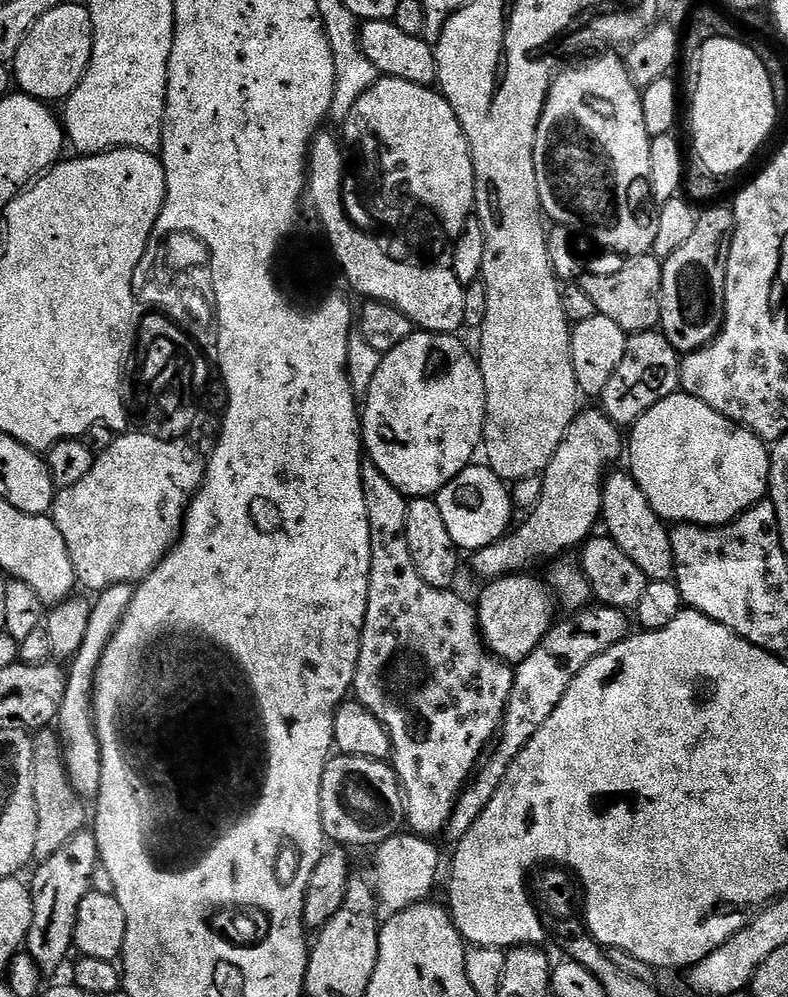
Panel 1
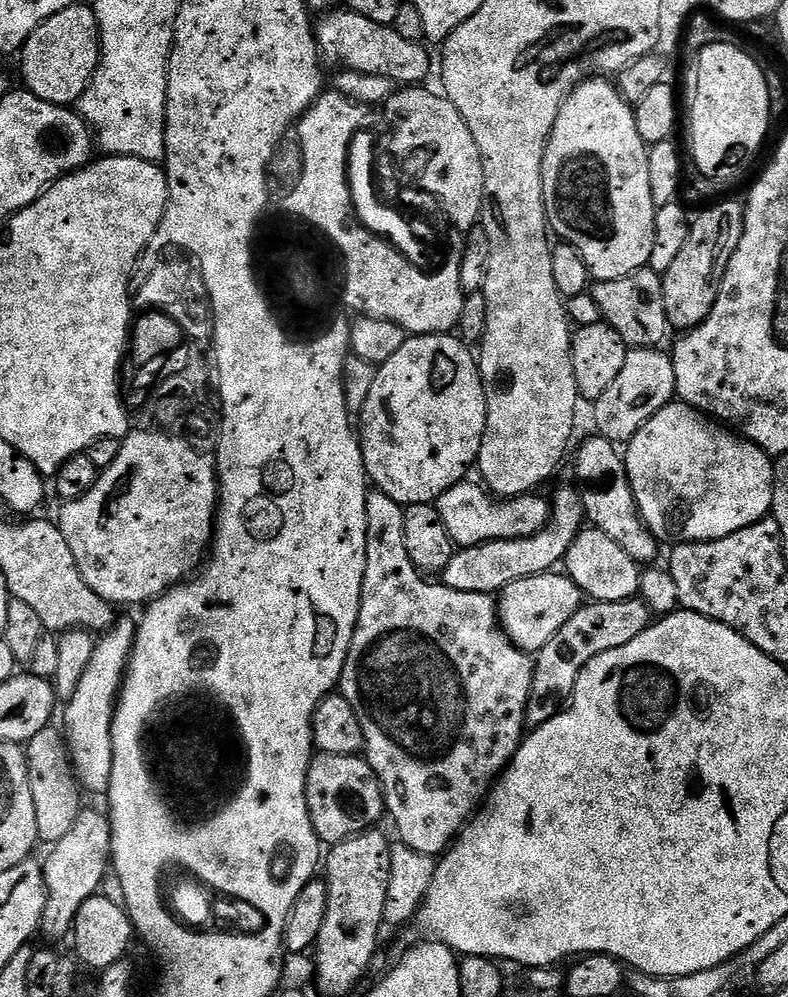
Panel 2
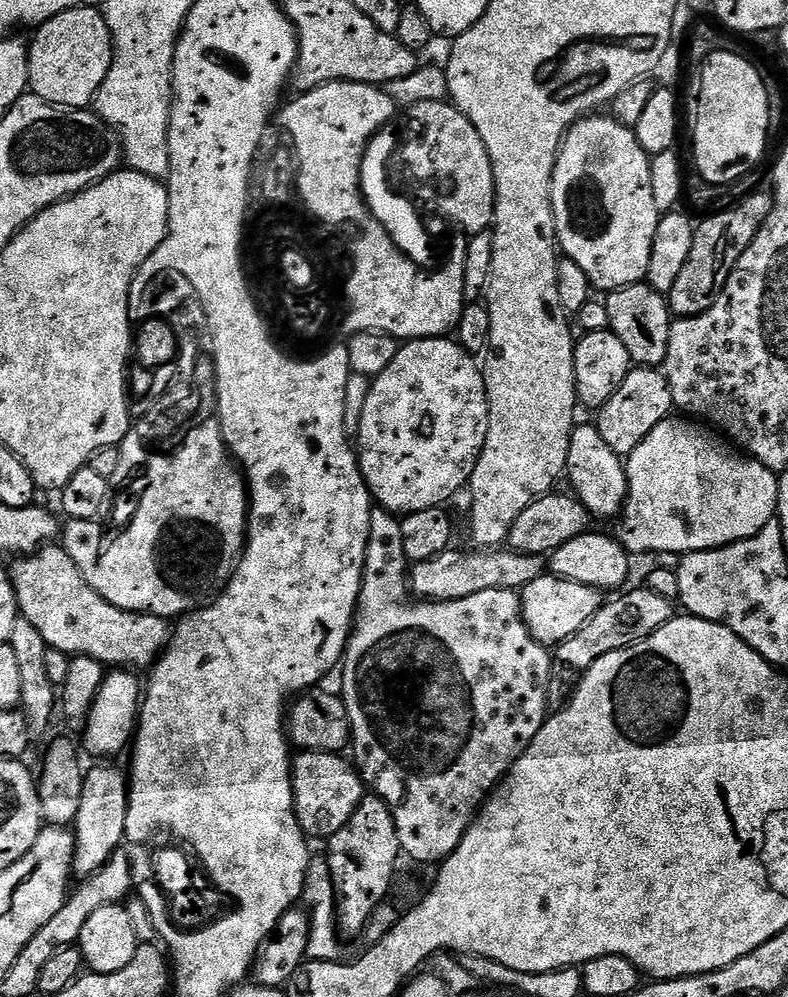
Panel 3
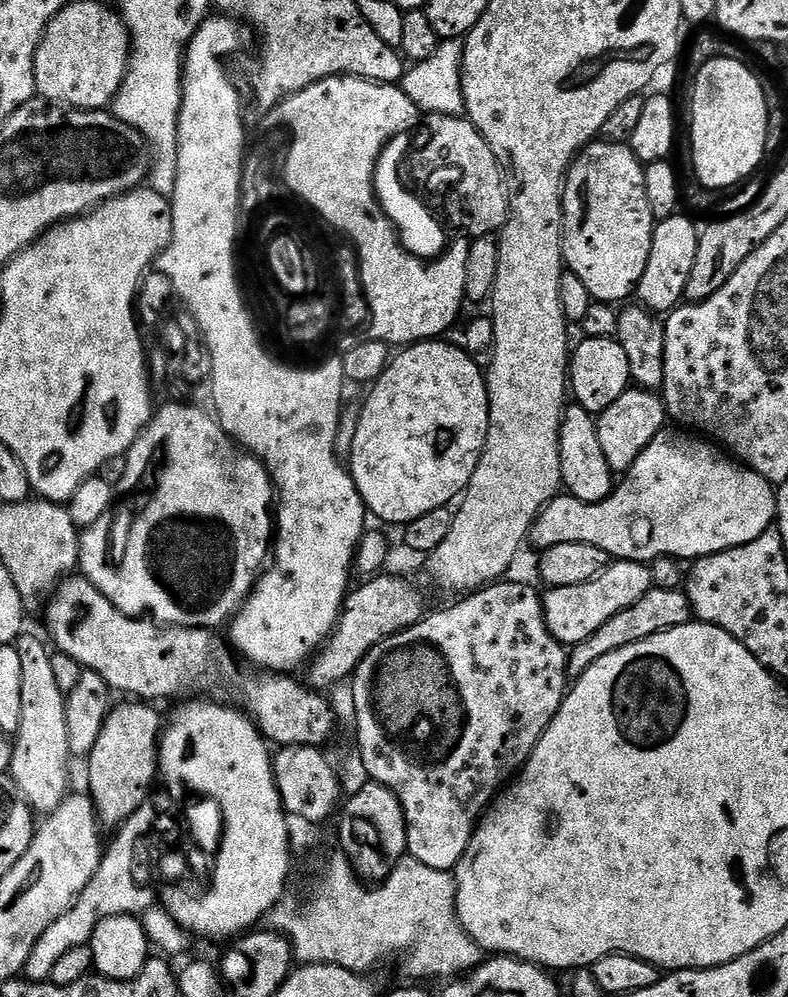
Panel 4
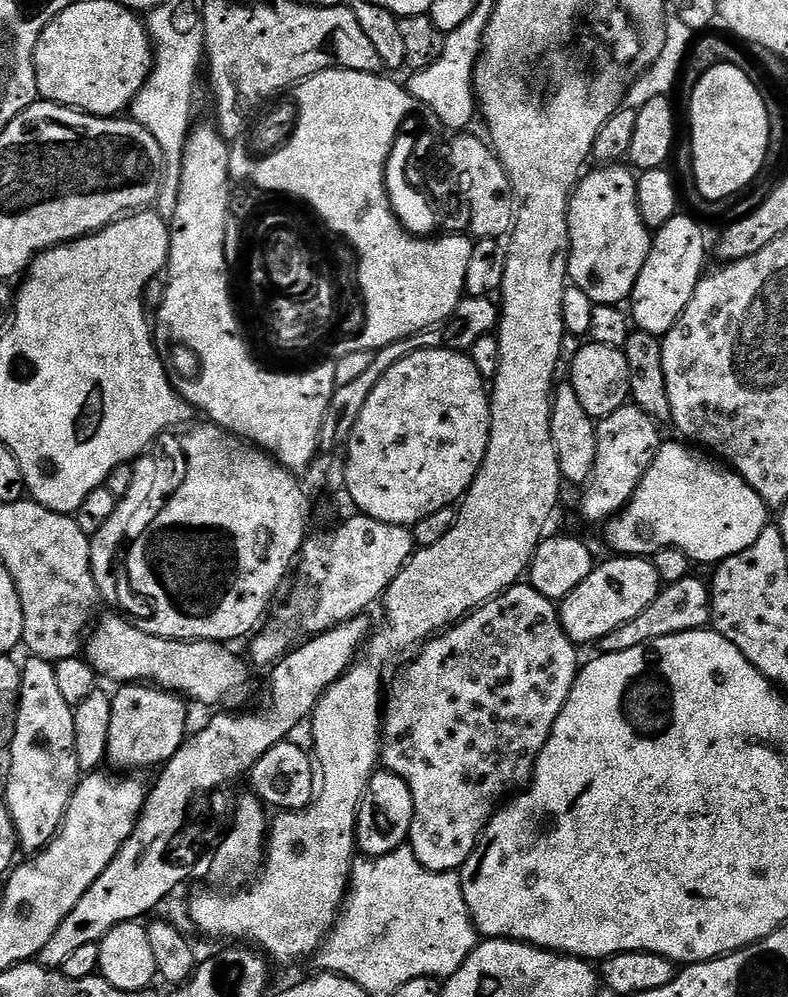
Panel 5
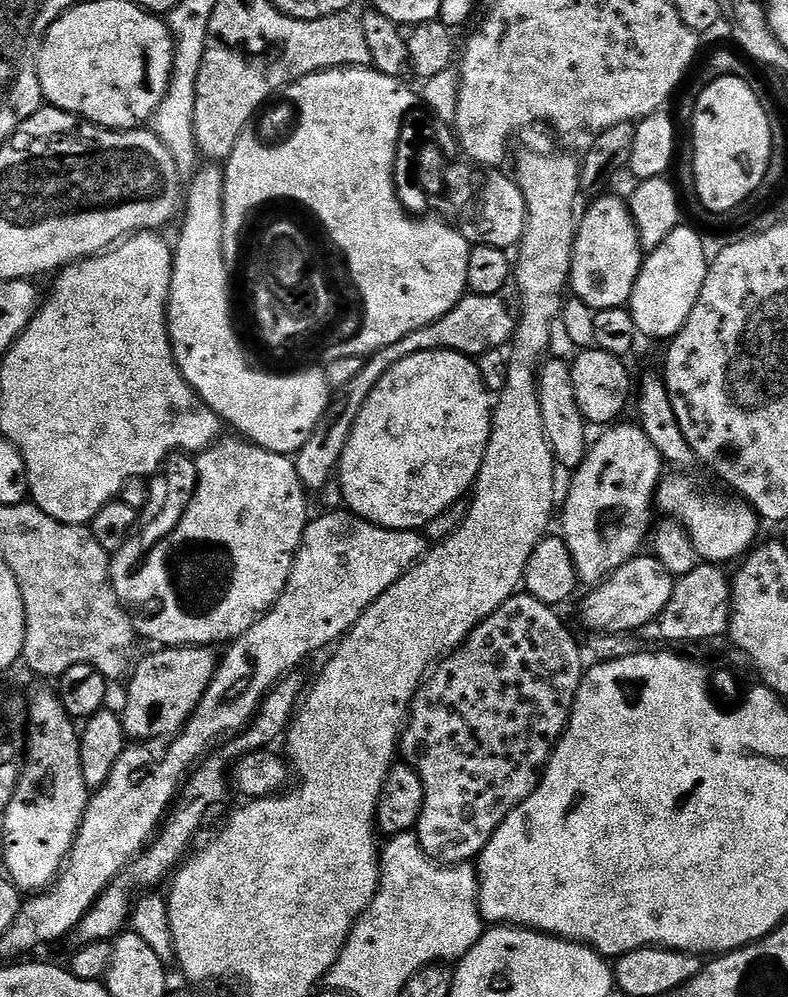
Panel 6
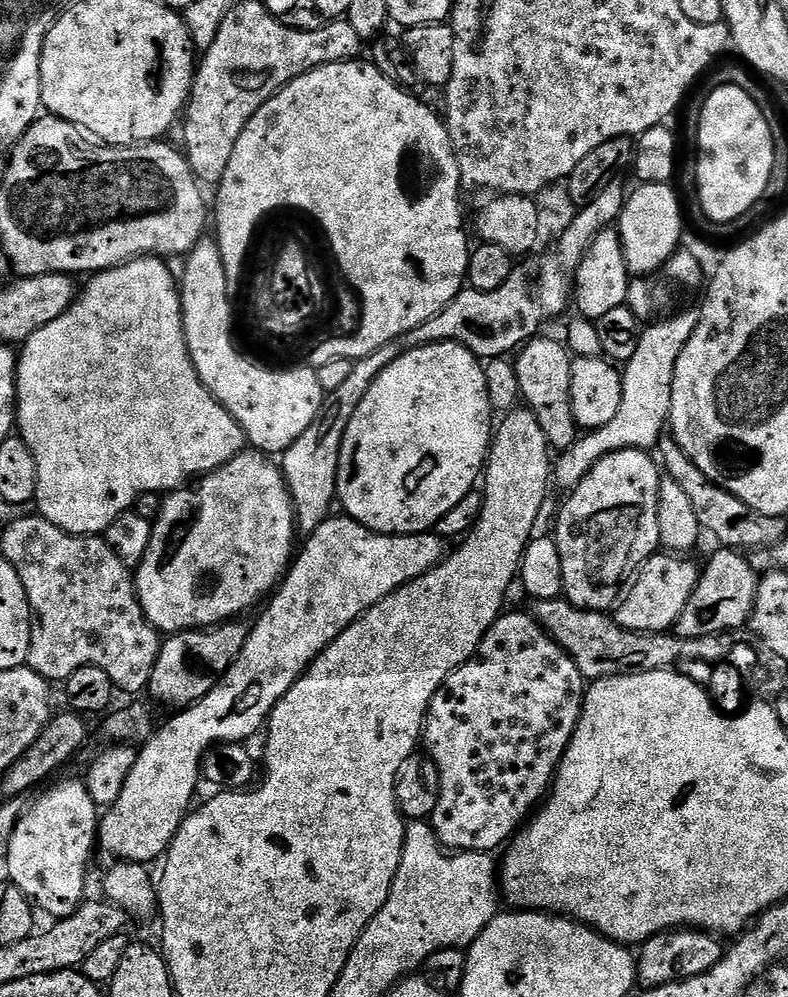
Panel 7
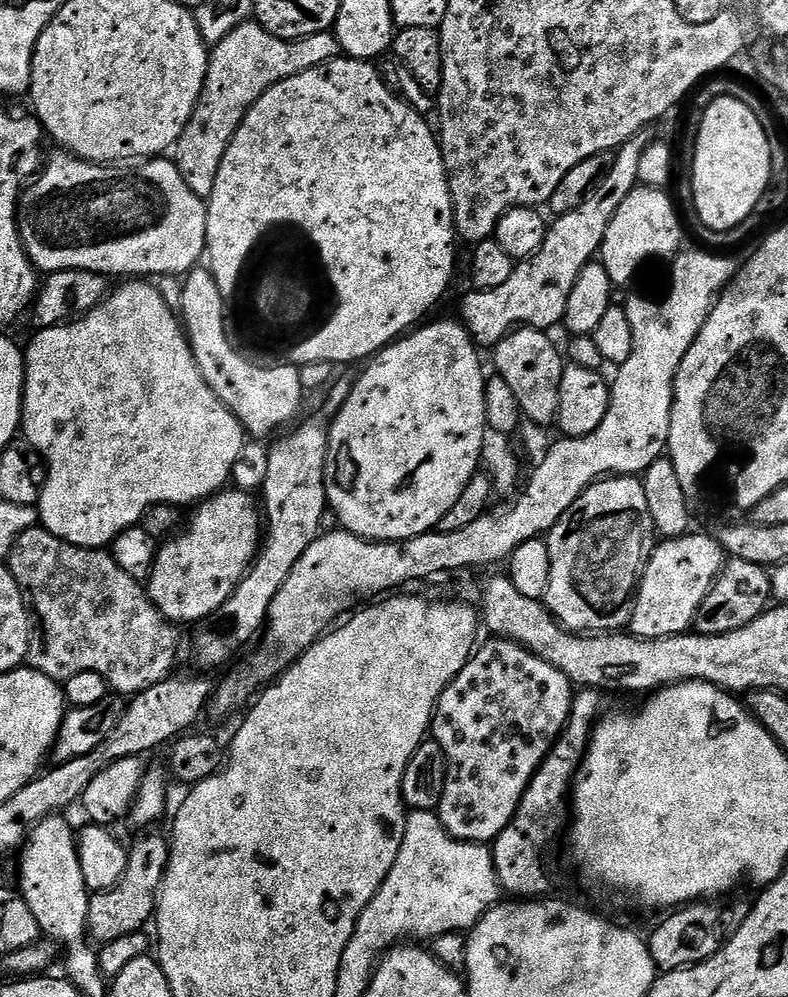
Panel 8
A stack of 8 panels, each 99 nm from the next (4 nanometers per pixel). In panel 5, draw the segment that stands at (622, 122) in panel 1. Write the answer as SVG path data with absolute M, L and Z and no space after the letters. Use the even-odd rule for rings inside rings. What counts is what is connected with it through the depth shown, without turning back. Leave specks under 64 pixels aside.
M623 163L593 167L593 172L589 171L577 184L572 201L568 203L568 279L595 305L623 305L631 297L634 282L638 282L642 266L646 266L646 258L652 249L653 233L642 222L638 206L637 177L631 167L624 167Z

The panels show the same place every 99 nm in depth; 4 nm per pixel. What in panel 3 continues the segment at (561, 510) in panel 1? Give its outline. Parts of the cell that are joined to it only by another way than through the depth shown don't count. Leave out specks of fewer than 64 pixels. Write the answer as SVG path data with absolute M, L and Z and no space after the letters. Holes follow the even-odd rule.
M449 550L410 568L410 592L424 602L470 598L470 594L482 594L482 590L520 590L545 575L546 560L543 556L523 556L511 550Z

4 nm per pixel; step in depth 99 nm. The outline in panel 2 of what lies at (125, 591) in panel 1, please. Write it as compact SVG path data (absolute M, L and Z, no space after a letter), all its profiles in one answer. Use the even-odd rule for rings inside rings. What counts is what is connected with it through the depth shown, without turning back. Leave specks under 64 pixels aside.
M120 617L97 641L91 658L72 699L65 703L62 730L72 758L72 768L81 787L92 794L107 795L113 776L113 714L127 672L129 656L136 640L137 621Z

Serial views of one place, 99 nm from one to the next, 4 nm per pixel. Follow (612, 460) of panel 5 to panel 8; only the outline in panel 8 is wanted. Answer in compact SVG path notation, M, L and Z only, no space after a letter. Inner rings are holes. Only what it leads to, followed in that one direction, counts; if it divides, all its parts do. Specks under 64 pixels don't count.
M609 476L597 480L580 495L572 509L547 533L550 550L550 586L546 603L563 628L581 634L624 632L632 622L632 605L648 559L658 543L654 518L646 506L643 479L635 476Z

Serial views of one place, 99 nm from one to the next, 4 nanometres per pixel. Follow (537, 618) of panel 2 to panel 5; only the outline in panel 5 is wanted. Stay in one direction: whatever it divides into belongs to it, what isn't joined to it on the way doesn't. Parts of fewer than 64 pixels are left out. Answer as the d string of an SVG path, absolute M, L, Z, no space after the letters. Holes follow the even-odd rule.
M619 554L611 557L605 564L597 563L592 569L590 578L582 582L566 598L559 601L558 611L560 613L560 624L564 633L570 637L573 644L595 645L606 634L618 630L618 626L626 626L626 622L634 622L654 598L658 598L662 587L658 570L652 565L651 559L642 556L621 556Z

